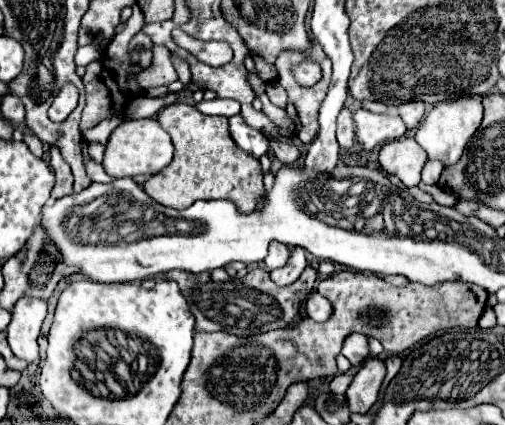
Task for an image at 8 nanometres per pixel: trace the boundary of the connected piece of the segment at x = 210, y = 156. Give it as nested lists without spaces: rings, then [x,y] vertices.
[[[174,103],[158,113],[158,123],[172,137],[176,153],[168,167],[144,183],[144,191],[156,203],[172,209],[184,209],[198,199],[228,199],[240,209],[240,213],[252,213],[256,209],[258,195],[264,193],[262,169],[252,155],[236,147],[228,131],[226,117],[208,117],[194,105]]]

